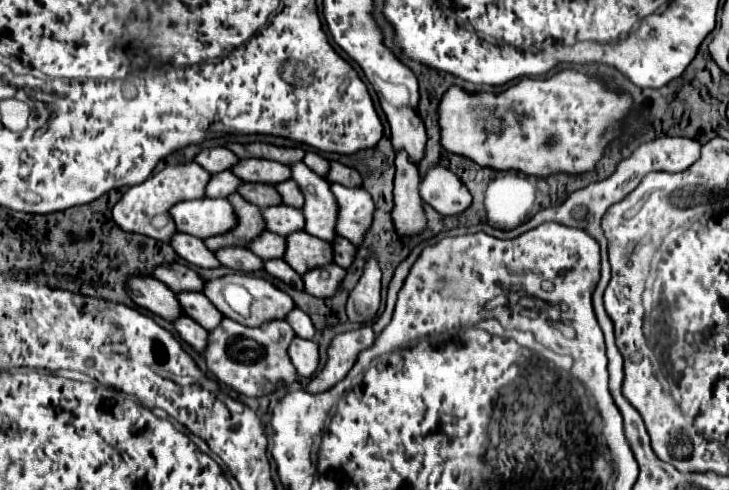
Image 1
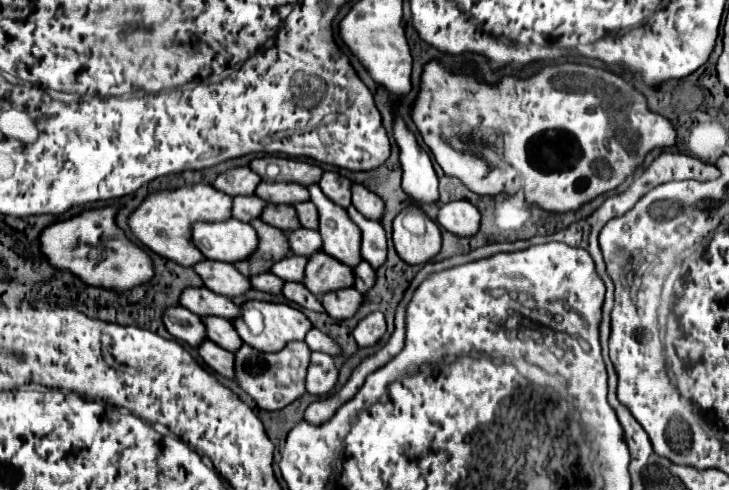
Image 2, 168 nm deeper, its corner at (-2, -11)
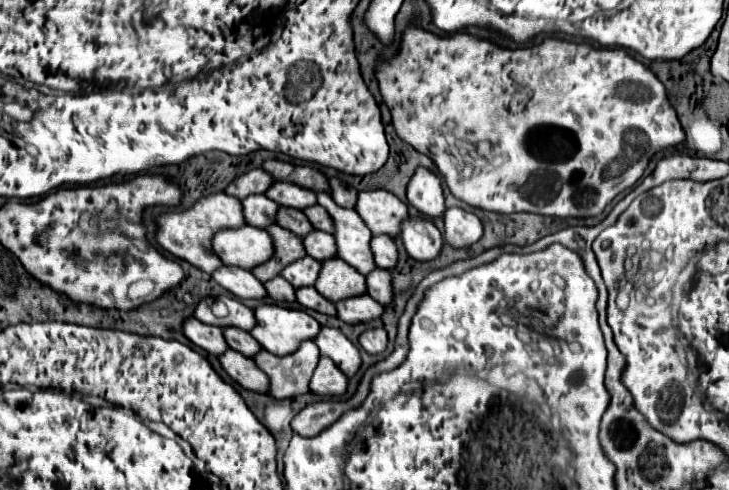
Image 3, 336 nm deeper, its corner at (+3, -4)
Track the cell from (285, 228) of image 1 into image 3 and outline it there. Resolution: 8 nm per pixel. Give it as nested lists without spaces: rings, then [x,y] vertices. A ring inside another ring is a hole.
[[[313,231],[303,239],[307,255],[317,261],[325,261],[327,257],[335,257],[335,237],[323,231]]]

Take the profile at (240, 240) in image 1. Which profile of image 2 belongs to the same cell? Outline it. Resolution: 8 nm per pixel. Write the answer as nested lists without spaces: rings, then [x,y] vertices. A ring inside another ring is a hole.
[[[260,218],[250,220],[250,226],[258,234],[258,248],[246,260],[238,260],[238,262],[232,264],[244,276],[254,276],[254,274],[260,274],[260,272],[268,272],[270,266],[276,260],[284,258],[290,252],[286,234],[282,230],[272,228],[270,224],[262,222]]]

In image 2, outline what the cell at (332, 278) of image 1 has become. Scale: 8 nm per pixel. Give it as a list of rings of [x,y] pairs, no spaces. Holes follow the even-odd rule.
[[[342,288],[336,292],[322,294],[320,302],[322,302],[326,314],[330,314],[336,320],[344,320],[344,318],[352,318],[356,314],[358,306],[362,304],[362,294],[356,288]]]

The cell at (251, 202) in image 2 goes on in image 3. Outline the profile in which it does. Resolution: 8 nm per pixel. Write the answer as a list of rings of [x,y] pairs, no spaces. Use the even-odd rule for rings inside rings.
[[[249,195],[241,203],[243,203],[243,215],[251,227],[267,229],[267,225],[275,223],[279,205],[275,205],[275,201],[267,199],[265,195]]]

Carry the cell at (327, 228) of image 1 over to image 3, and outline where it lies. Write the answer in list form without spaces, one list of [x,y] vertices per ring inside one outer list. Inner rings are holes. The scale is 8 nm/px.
[[[317,193],[317,201],[321,207],[327,209],[327,213],[335,221],[335,239],[337,239],[337,251],[343,261],[347,261],[351,267],[355,267],[361,275],[371,273],[371,269],[377,269],[373,253],[371,253],[371,231],[355,213],[355,209],[339,207],[327,193]]]

